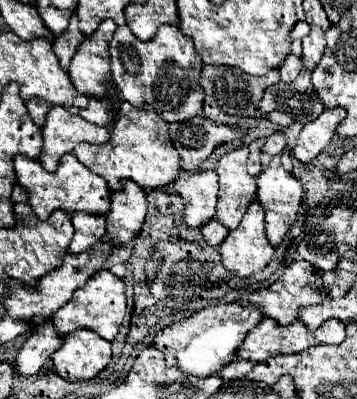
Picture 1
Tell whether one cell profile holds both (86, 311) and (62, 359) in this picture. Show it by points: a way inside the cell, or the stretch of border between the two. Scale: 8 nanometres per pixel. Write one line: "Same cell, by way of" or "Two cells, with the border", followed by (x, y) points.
Two cells, with the border (64, 338), (67, 338), (67, 335), (70, 335), (73, 331), (89, 329), (89, 331), (94, 331), (103, 339), (111, 342)

